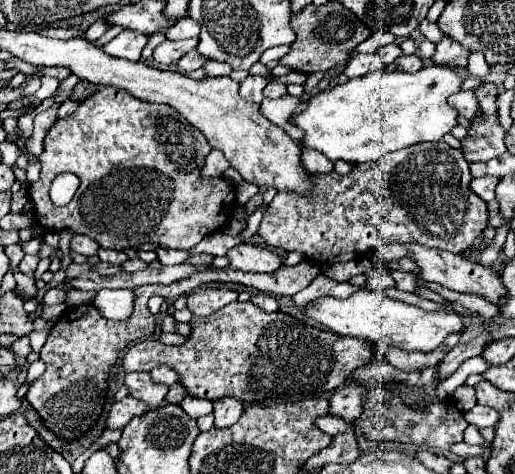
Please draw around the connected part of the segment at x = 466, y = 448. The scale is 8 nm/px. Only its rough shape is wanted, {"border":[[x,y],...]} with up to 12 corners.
{"border":[[466,442],[452,446],[452,452],[470,458],[484,456],[484,446],[470,446]]}

